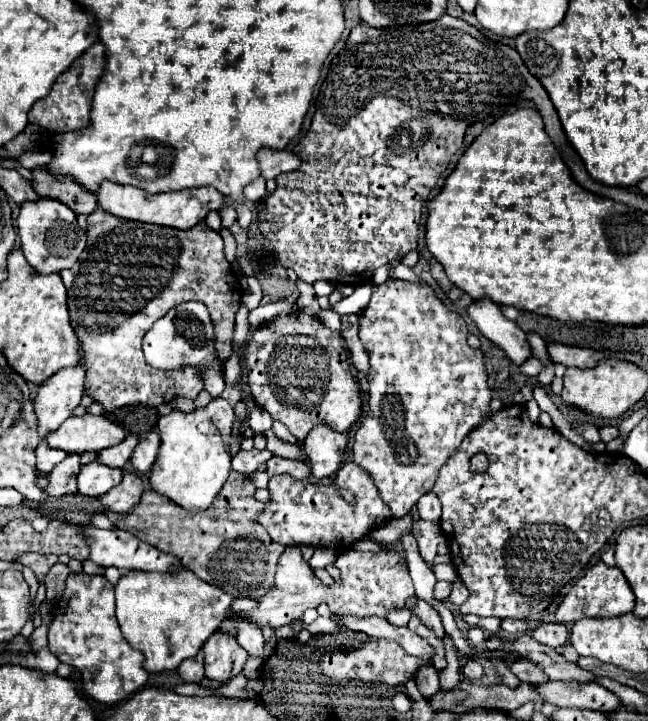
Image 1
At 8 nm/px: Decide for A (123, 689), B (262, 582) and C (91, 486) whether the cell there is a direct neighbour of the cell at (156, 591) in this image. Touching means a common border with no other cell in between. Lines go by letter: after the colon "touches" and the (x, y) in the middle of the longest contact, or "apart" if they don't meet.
A: touches (124, 636)
B: touches (206, 581)
C: apart

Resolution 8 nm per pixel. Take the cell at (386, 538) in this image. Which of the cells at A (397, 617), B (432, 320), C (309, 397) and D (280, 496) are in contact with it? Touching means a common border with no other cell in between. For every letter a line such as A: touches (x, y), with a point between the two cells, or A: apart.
A: apart
B: touches (404, 514)
C: apart
D: touches (380, 525)

